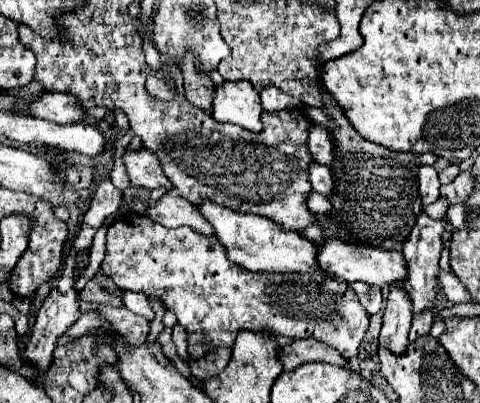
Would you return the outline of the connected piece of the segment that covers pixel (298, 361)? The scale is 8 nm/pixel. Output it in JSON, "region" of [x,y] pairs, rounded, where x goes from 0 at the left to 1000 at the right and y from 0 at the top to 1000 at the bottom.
{"region":[[[652,839],[615,844],[606,859],[585,864],[585,903],[594,918],[615,918],[619,908],[640,903],[640,898],[681,898],[681,903],[702,903],[702,908],[727,903],[727,893],[702,878],[702,868]]]}

